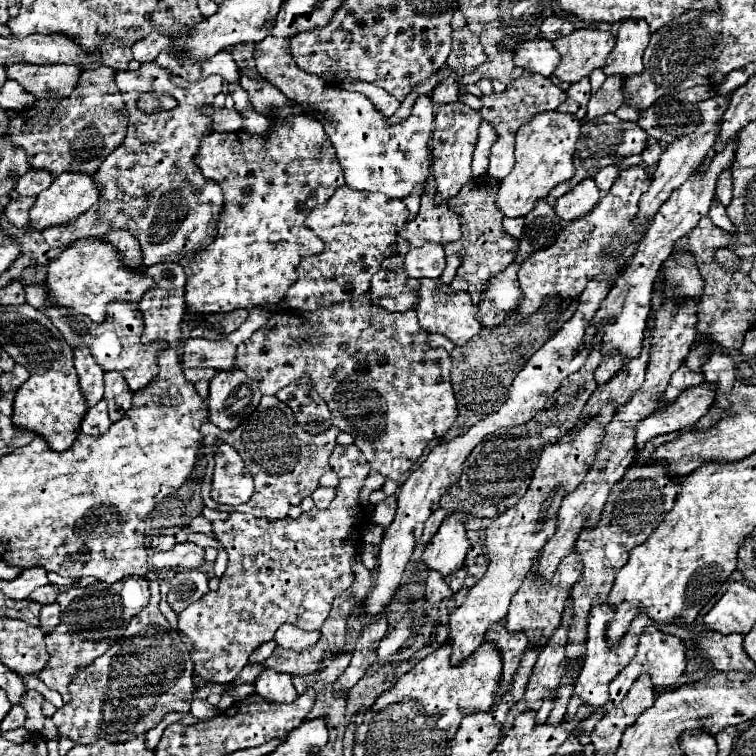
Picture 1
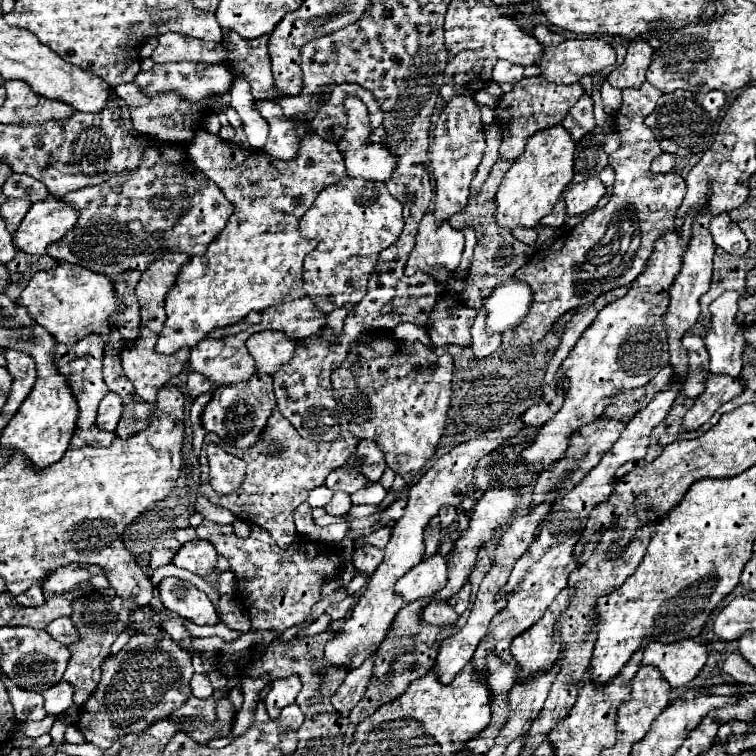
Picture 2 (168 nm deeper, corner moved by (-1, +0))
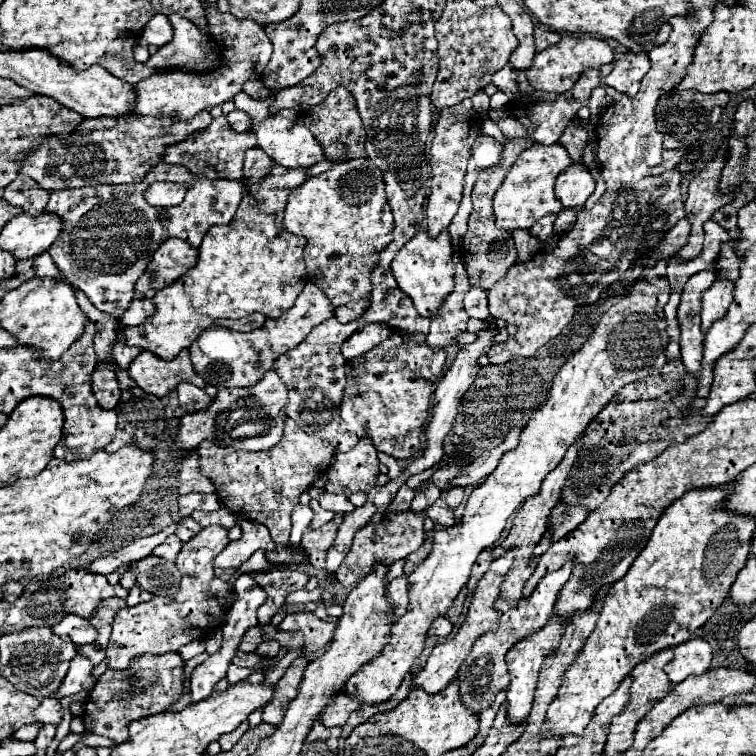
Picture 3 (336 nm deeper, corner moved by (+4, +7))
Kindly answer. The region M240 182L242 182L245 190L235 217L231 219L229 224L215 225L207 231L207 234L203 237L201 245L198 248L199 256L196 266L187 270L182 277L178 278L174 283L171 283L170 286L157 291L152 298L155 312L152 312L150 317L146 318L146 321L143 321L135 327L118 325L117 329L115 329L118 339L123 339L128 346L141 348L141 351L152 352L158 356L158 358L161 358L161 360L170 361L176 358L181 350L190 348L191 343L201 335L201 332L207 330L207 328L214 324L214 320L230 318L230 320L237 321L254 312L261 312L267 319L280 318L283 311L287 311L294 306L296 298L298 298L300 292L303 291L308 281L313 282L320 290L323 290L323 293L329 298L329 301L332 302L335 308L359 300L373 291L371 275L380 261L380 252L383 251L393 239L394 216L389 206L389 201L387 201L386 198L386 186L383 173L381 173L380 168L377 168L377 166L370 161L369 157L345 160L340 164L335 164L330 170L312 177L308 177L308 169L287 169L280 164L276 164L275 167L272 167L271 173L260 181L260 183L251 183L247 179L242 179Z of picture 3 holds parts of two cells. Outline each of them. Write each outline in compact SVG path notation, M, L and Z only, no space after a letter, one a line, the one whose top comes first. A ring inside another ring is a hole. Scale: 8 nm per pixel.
M369 157L354 158L335 164L318 176L307 177L288 197L284 225L291 234L307 238L304 259L308 281L323 290L335 308L369 295L373 291L371 275L380 261L380 252L392 241L394 230L394 216L386 198L381 169Z
M276 164L260 183L242 179L240 182L245 190L235 217L229 224L215 225L207 231L198 248L196 266L187 270L170 286L157 291L152 298L155 312L152 312L146 321L135 327L118 325L115 329L116 337L123 339L128 346L136 346L141 348L141 351L152 352L161 360L170 361L176 358L181 350L190 348L191 343L201 335L201 332L214 324L214 320L230 318L237 321L254 312L261 312L267 319L280 318L283 311L294 306L296 298L308 282L304 259L307 238L291 234L284 225L288 197L297 186L302 186L307 177L308 169L287 169Z

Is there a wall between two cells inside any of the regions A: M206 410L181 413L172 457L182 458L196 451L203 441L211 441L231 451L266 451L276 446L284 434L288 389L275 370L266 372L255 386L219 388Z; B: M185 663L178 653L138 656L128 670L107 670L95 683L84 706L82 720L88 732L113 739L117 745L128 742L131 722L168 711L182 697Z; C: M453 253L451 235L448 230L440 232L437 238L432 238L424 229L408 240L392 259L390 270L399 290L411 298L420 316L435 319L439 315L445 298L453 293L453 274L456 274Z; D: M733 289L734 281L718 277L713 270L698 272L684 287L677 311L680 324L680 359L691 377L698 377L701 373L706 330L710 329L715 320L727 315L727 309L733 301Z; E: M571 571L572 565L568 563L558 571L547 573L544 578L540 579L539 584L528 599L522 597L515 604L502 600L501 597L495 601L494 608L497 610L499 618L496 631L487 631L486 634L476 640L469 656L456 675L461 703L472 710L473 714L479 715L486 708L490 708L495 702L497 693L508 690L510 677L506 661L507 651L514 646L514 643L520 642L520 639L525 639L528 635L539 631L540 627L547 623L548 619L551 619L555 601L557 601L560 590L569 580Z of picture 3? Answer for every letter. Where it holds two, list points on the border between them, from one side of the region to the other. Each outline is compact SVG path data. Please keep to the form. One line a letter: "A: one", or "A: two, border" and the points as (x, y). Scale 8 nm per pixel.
A: one
B: one
C: one
D: two, border (716, 275), (700, 297), (699, 320), (705, 333)
E: one

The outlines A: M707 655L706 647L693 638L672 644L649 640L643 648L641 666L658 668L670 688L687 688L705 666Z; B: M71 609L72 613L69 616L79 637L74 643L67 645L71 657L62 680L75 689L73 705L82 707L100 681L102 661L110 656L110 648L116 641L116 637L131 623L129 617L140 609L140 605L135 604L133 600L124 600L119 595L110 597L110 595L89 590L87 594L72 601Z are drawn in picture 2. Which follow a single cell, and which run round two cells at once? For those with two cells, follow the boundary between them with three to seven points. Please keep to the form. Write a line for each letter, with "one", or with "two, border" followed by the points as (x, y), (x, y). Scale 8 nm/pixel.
A: one
B: one

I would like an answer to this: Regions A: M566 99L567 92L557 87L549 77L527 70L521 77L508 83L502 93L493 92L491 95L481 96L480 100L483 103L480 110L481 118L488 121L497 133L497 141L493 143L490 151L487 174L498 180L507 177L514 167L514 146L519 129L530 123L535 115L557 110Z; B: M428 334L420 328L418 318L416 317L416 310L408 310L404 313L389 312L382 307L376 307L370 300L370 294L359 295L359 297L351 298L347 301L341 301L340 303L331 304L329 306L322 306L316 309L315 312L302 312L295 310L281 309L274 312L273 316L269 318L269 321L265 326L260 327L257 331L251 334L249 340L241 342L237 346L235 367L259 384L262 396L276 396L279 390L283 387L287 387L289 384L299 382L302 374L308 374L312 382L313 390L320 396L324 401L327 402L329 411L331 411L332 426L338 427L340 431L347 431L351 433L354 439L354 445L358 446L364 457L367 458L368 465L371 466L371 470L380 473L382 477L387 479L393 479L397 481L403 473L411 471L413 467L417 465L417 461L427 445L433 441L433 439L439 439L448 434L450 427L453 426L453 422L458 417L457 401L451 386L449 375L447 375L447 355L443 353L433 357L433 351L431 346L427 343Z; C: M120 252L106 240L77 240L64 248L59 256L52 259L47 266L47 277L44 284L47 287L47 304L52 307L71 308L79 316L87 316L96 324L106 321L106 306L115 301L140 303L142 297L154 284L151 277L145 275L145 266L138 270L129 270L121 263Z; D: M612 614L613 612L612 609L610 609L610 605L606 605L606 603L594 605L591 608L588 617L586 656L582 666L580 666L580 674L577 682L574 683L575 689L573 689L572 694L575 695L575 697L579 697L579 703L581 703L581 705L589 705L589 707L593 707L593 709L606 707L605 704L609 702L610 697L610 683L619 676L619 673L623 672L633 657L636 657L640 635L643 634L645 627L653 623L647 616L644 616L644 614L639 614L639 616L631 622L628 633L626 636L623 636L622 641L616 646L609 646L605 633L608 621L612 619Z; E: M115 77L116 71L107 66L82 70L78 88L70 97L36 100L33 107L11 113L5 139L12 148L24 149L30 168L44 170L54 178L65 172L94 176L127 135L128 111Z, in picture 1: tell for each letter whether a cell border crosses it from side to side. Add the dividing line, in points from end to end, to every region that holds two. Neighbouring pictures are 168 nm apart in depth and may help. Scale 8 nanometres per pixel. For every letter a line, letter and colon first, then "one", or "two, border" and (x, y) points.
A: one
B: one
C: one
D: one
E: one

